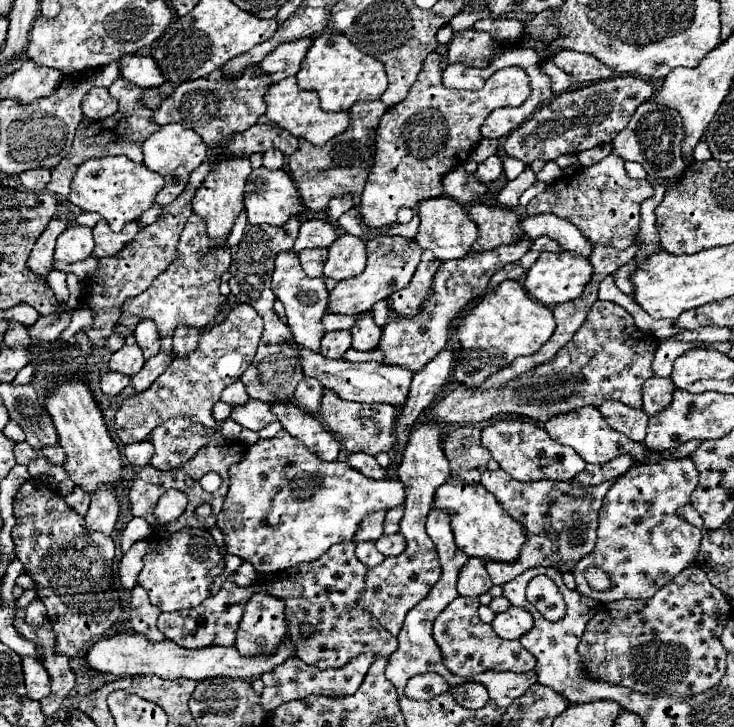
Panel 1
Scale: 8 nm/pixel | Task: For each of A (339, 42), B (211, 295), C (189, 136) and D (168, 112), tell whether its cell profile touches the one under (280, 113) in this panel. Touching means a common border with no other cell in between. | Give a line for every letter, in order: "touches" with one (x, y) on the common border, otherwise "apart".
A: touches (318, 98)
B: apart
C: apart
D: touches (263, 98)

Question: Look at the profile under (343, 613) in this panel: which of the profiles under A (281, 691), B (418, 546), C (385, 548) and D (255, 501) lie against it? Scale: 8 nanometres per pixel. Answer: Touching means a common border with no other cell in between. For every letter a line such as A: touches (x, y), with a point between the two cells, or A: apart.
A: touches (333, 667)
B: touches (369, 611)
C: apart
D: touches (310, 560)

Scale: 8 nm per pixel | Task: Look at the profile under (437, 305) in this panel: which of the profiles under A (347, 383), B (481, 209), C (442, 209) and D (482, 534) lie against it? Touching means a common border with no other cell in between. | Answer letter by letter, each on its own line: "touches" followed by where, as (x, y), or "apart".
A: touches (398, 365)
B: touches (498, 246)
C: touches (458, 258)
D: apart

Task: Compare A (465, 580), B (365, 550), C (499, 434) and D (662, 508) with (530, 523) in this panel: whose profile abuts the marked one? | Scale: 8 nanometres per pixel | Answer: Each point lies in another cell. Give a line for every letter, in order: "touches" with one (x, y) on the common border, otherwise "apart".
A: touches (487, 572)
B: apart
C: touches (532, 481)
D: touches (597, 527)

